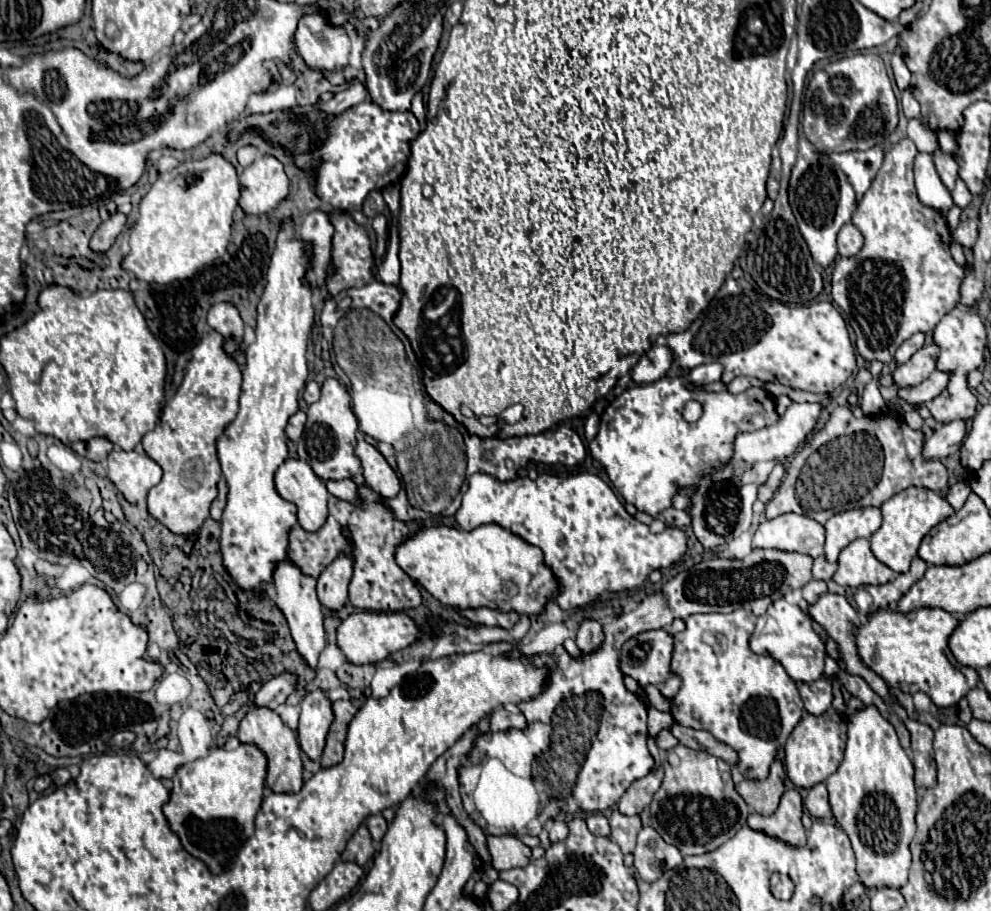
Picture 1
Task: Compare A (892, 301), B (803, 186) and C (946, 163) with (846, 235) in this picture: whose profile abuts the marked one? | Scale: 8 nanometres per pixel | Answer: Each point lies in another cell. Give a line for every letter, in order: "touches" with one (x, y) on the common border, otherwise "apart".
A: touches (862, 245)
B: touches (836, 237)
C: apart

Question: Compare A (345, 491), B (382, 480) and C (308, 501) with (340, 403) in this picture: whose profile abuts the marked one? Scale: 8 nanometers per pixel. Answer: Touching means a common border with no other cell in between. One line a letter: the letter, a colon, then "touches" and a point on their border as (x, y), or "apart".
A: touches (338, 480)
B: touches (355, 454)
C: touches (313, 471)

